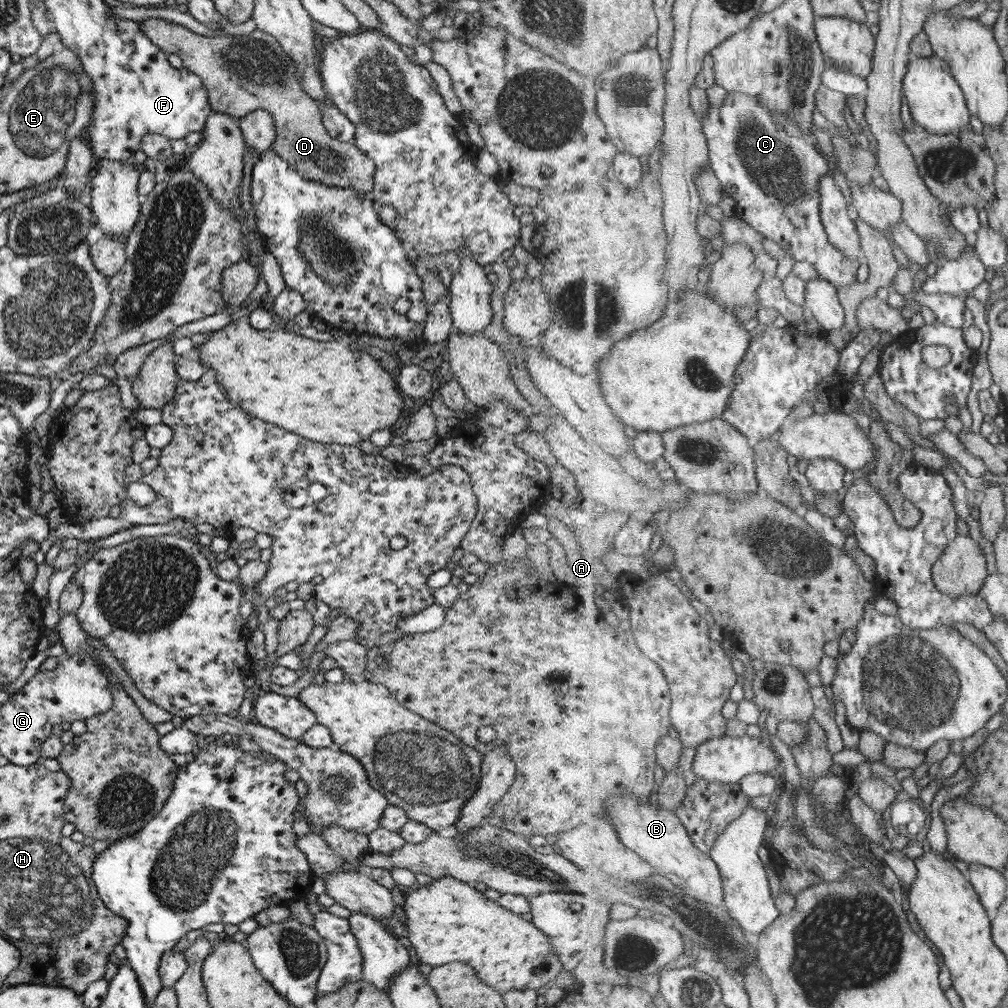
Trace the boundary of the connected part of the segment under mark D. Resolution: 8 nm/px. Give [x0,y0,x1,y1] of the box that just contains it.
[138,18,373,196]

